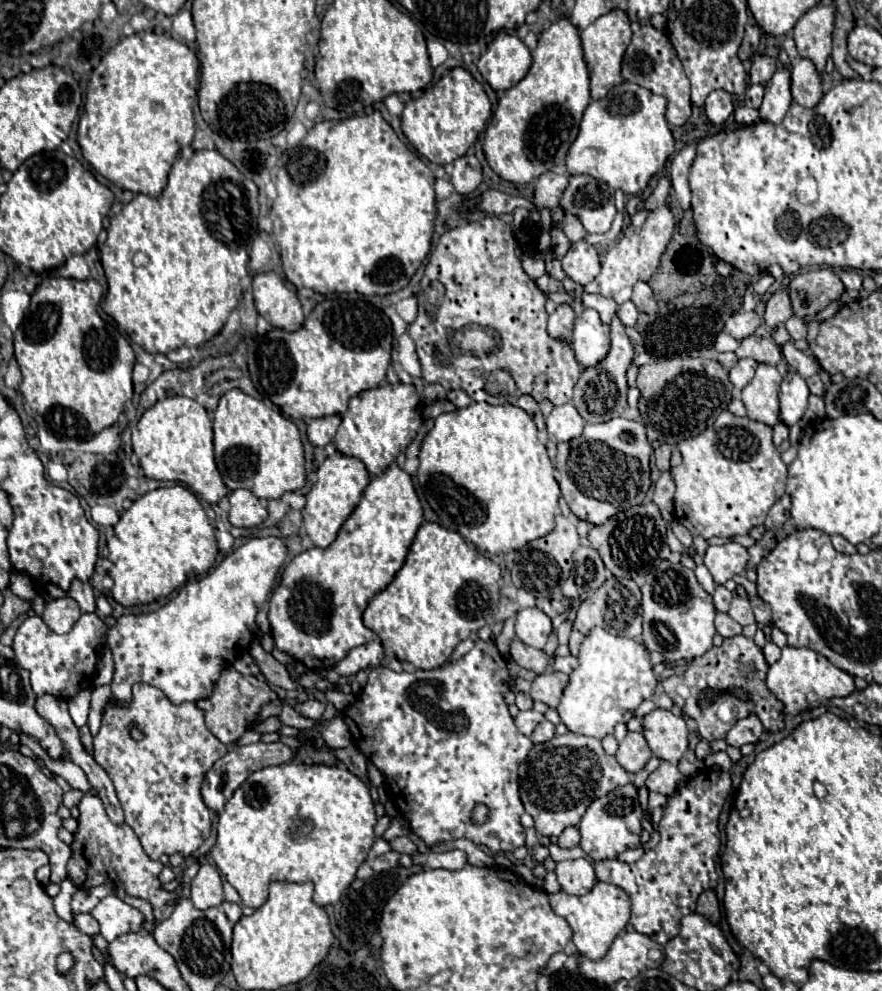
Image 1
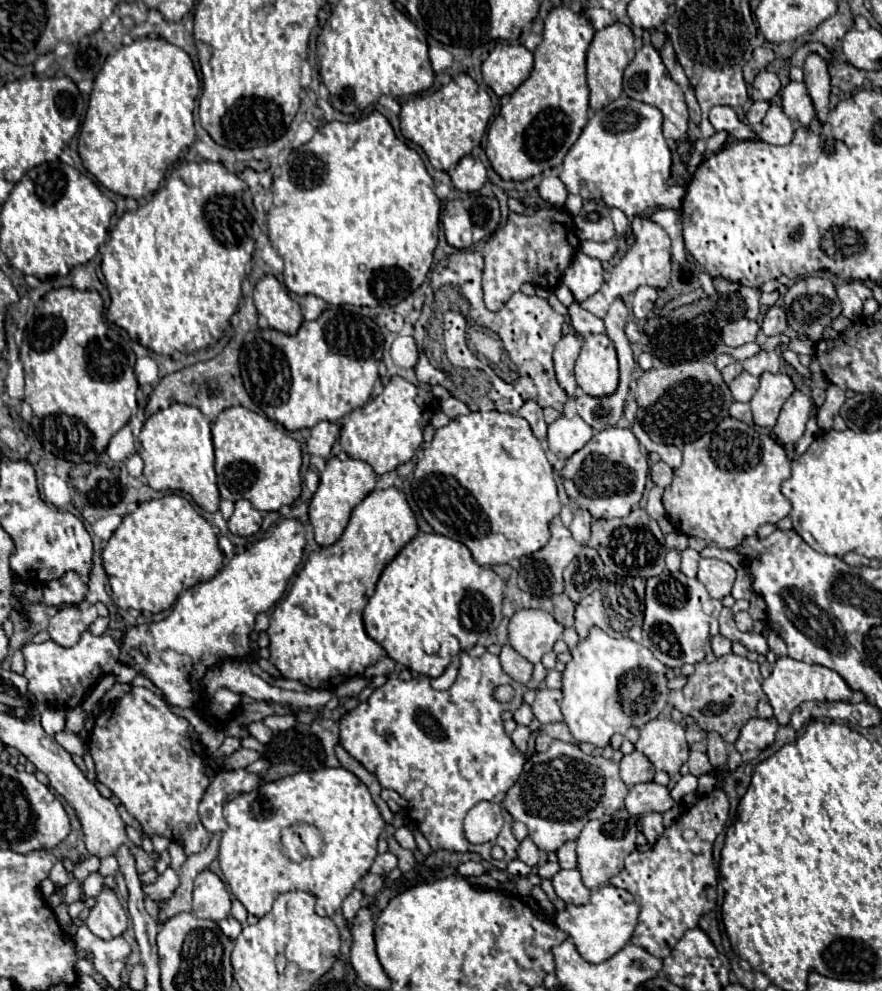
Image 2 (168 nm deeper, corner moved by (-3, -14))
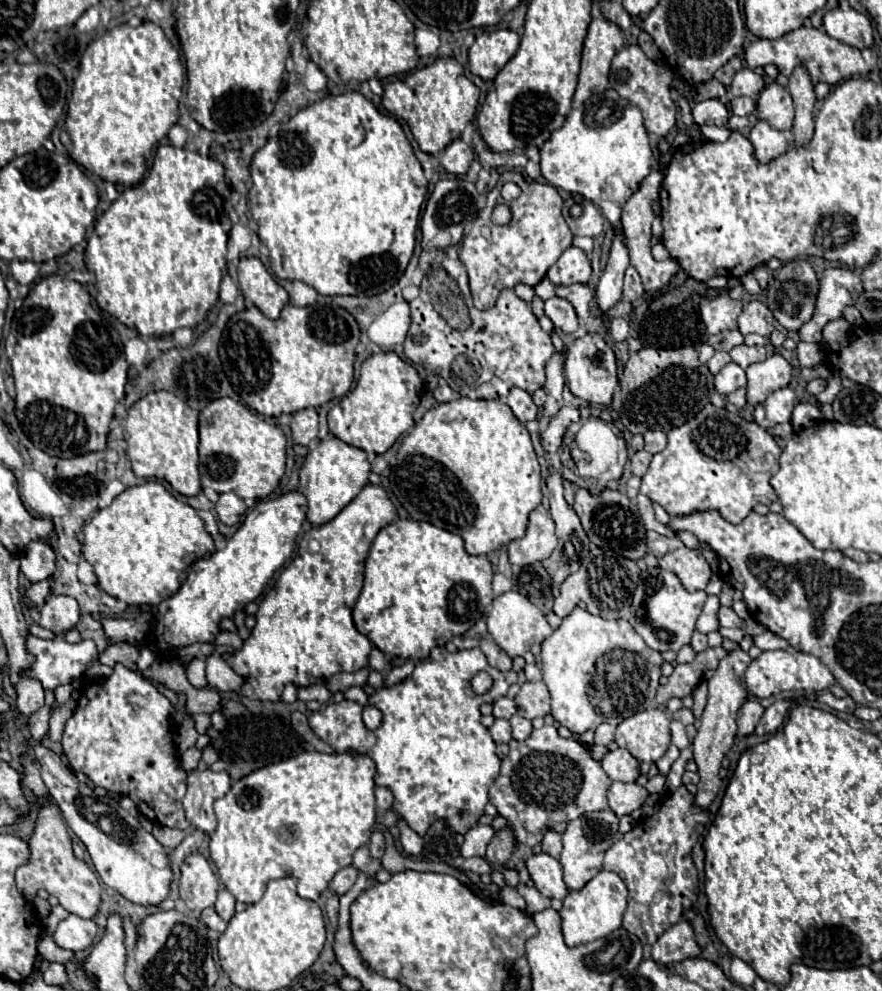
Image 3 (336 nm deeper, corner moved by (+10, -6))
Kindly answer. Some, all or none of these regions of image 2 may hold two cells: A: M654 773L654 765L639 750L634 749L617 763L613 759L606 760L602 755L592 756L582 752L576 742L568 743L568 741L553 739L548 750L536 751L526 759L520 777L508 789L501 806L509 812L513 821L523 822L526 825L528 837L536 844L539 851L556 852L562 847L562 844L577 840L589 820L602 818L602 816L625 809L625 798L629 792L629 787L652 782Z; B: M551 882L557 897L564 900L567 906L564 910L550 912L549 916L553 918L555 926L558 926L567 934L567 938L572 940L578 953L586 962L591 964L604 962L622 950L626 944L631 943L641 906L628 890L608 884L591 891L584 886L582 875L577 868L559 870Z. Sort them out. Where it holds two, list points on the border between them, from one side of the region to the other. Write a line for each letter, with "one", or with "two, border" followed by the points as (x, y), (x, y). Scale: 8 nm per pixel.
A: two, border (619, 763), (619, 778), (628, 787)
B: two, border (591, 891), (589, 900), (586, 903), (567, 905)

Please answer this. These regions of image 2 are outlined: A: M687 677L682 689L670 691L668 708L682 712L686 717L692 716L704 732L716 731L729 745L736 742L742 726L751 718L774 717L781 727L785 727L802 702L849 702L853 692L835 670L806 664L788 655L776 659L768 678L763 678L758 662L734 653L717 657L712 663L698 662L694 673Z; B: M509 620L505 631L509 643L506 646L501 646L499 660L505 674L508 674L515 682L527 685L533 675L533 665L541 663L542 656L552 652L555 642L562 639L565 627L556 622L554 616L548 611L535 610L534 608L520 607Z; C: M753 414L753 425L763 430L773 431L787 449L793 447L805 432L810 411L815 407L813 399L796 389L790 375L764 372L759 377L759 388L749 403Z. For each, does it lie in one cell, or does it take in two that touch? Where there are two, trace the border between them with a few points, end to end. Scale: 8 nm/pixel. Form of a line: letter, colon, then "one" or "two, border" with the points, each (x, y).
A: two, border (765, 679), (761, 682), (761, 689), (771, 706), (773, 716)
B: two, border (508, 644), (521, 655), (533, 664)
C: two, border (796, 389), (781, 406), (772, 429)

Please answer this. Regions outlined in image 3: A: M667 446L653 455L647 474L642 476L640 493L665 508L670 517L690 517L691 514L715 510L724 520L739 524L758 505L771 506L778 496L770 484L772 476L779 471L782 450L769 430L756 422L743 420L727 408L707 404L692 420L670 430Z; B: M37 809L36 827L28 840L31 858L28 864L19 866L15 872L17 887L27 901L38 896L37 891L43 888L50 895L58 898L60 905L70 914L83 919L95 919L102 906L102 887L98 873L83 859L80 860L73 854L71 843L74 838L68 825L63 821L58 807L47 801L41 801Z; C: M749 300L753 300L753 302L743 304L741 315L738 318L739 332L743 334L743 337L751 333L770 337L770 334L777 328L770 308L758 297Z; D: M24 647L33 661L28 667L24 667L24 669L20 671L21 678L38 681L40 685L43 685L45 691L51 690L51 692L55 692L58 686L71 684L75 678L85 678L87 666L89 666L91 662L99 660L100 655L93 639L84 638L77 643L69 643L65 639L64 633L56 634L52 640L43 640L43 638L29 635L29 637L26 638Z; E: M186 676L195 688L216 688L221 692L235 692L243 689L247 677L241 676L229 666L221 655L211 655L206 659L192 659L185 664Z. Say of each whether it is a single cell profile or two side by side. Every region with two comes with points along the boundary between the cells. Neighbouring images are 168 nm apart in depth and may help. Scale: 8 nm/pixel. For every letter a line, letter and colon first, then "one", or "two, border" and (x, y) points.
A: one
B: one
C: one
D: one
E: two, border (206, 659), (205, 677), (208, 686)

